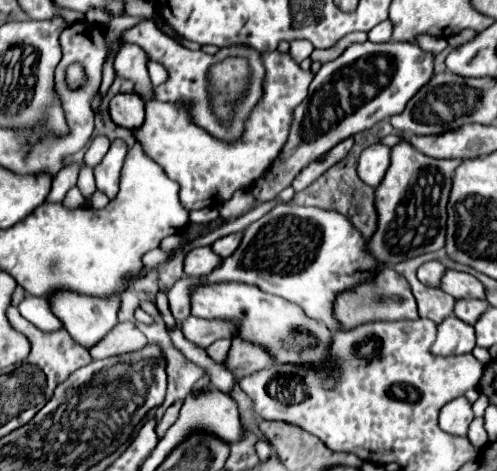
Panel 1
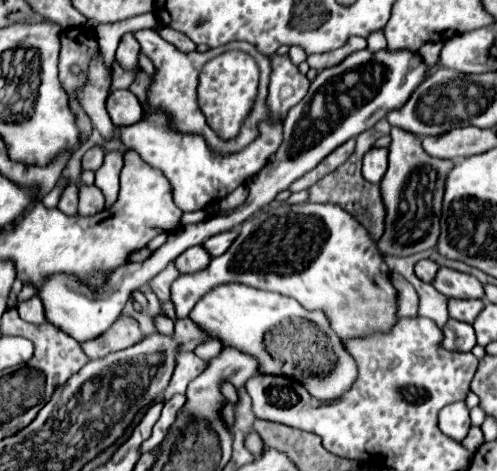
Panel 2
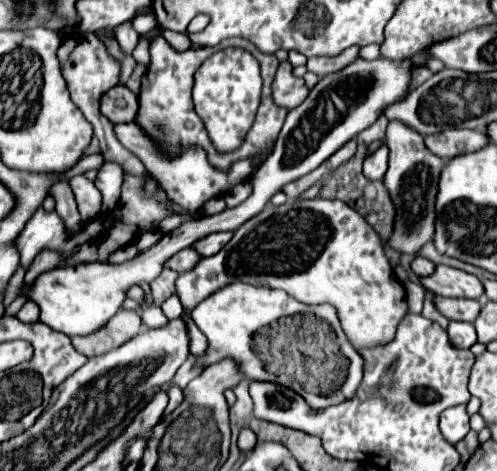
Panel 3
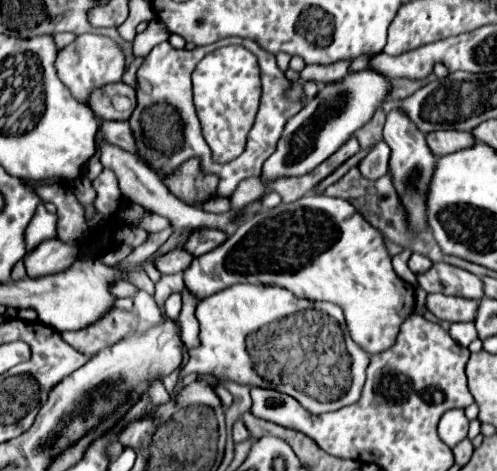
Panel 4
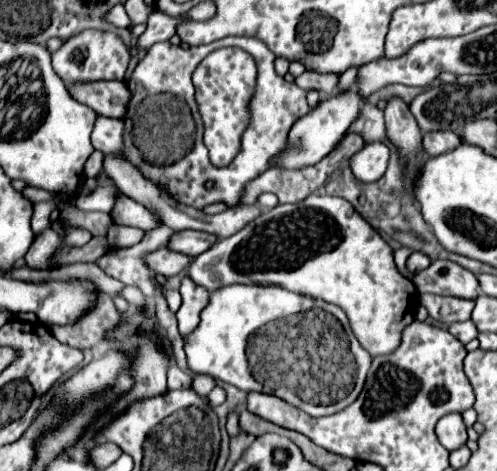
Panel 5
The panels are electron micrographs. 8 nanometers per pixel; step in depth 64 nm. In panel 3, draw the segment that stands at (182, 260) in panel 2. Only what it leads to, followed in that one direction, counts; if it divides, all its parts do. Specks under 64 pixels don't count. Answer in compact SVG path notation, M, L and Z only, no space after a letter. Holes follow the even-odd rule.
M184 248L176 256L172 256L172 260L168 260L168 264L164 268L170 268L170 270L176 270L176 272L182 274L182 272L194 268L198 260L200 260L198 252L194 252L192 248Z

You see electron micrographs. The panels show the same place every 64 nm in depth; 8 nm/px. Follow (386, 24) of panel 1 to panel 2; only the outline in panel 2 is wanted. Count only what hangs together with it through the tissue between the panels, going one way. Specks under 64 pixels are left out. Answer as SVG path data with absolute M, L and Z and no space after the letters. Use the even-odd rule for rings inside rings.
M380 30L380 32L374 32L374 34L370 34L370 38L368 38L368 46L366 46L370 52L378 52L378 50L382 50L382 48L386 48L386 38L384 38L384 32Z

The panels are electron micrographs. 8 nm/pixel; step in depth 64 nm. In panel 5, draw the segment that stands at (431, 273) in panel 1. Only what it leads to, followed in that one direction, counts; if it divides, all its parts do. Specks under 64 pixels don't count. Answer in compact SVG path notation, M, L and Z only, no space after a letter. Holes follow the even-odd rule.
M412 252L410 254L410 258L408 258L408 262L406 262L406 268L408 268L408 272L420 272L420 270L424 270L424 268L428 268L430 266L430 258L428 256L424 256L424 254L420 254L420 252Z

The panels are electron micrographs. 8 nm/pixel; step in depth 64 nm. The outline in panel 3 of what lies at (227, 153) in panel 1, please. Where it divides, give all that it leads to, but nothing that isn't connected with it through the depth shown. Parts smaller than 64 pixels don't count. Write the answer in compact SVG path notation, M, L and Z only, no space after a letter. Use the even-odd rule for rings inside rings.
M288 62L280 64L272 90L274 90L274 102L286 108L300 106L304 102L304 96L308 96L308 88L304 80L292 76L292 66ZM128 122L128 124L114 124L114 134L120 140L120 144L124 144L124 148L128 148L132 154L136 154L140 160L144 160L144 166L148 168L148 172L156 178L156 182L164 188L164 192L182 208L196 212L202 210L202 206L210 200L210 198L218 198L228 194L238 182L246 180L252 174L252 160L240 160L236 162L228 172L220 172L214 166L208 164L206 160L206 152L202 148L190 148L188 152L184 152L182 156L164 156L156 142L148 140L148 136L144 136L144 132L138 128L138 124Z

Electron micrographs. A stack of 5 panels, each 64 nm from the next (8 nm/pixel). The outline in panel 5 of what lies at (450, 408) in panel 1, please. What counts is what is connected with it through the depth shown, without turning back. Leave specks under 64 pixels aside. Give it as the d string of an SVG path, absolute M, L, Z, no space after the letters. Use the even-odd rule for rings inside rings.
M446 414L444 418L440 418L440 422L436 424L436 436L448 452L464 446L468 440L468 434L466 434L466 426L462 422L462 416Z

